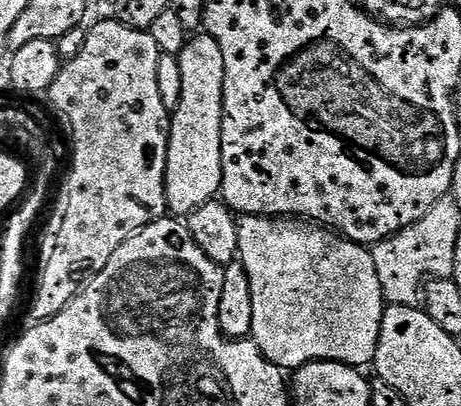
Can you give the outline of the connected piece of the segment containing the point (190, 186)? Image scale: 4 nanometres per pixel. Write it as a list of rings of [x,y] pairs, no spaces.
[[[201,32],[192,35],[179,55],[181,74],[181,104],[172,113],[169,156],[166,162],[166,198],[168,211],[179,218],[185,218],[200,207],[212,201],[222,189],[221,168],[221,124],[223,123],[225,58],[221,46],[211,34]]]

